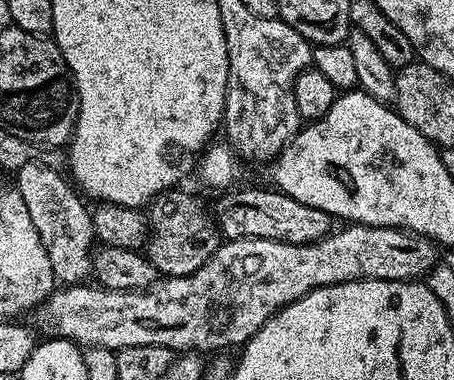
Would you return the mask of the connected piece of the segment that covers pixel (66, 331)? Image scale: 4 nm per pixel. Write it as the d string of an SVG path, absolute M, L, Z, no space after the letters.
M358 224L344 227L344 230L336 229L309 244L285 244L253 238L227 240L220 244L204 266L197 268L197 272L184 278L164 277L150 290L108 290L98 284L71 284L44 297L41 305L33 311L33 326L40 335L68 338L83 348L96 346L118 352L134 346L164 346L173 352L223 352L226 346L242 347L281 308L317 288L361 280L419 280L435 262L436 243L411 230Z

